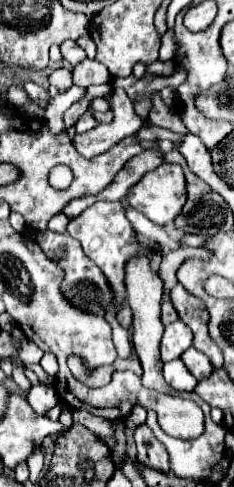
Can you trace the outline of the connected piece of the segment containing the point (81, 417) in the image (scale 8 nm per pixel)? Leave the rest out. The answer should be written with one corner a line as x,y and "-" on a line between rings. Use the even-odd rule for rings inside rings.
82,409
72,411
72,419
74,419
74,423
80,423
80,425
88,427
100,439
106,439
106,437
112,437
114,435
114,429
112,429
112,425
110,425
108,419
96,417
96,415
88,413
88,411
82,411

